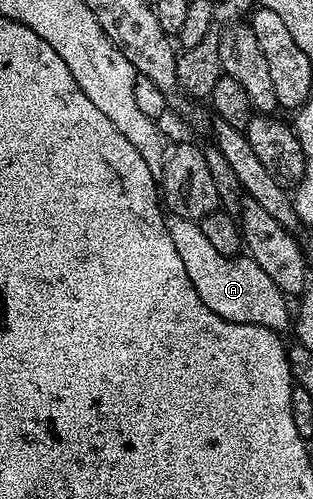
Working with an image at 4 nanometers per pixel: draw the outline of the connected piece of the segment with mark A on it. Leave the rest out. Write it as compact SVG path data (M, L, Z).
M174 214L166 221L169 236L181 257L186 276L209 310L226 321L238 324L263 325L278 332L290 327L293 318L287 306L289 302L286 293L250 256L243 254L234 257L218 253L210 241L206 240L198 221Z

